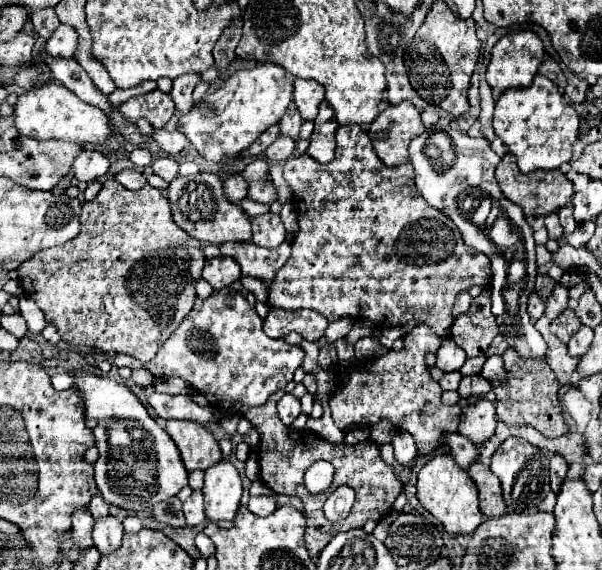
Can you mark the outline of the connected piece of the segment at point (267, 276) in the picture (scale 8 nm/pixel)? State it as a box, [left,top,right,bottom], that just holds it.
[220,241,290,285]

